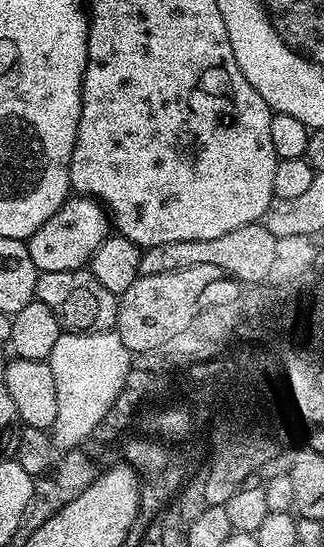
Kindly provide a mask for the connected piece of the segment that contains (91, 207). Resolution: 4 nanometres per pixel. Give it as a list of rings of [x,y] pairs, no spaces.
[[[70,197],[51,218],[43,221],[39,229],[28,239],[31,261],[35,261],[38,272],[63,273],[64,271],[80,271],[92,260],[95,249],[111,234],[111,220],[102,204],[92,197]]]

